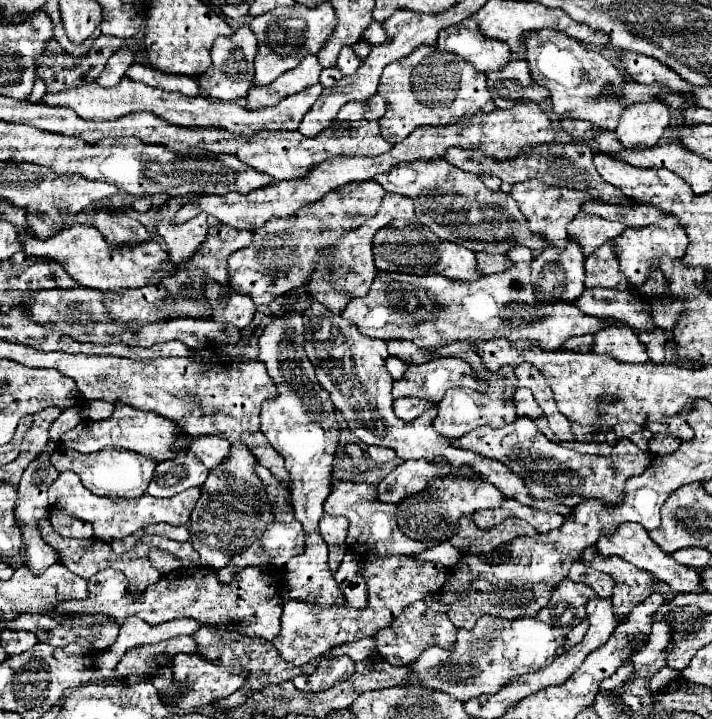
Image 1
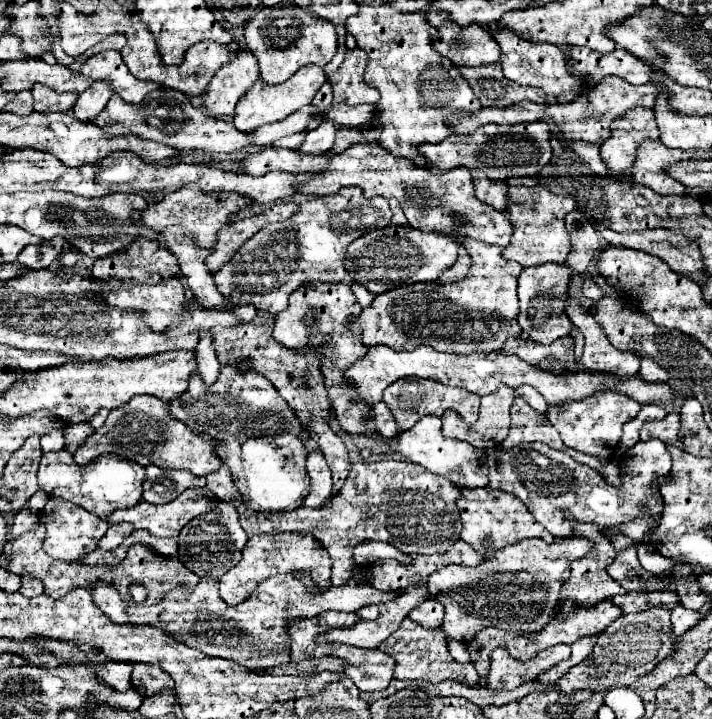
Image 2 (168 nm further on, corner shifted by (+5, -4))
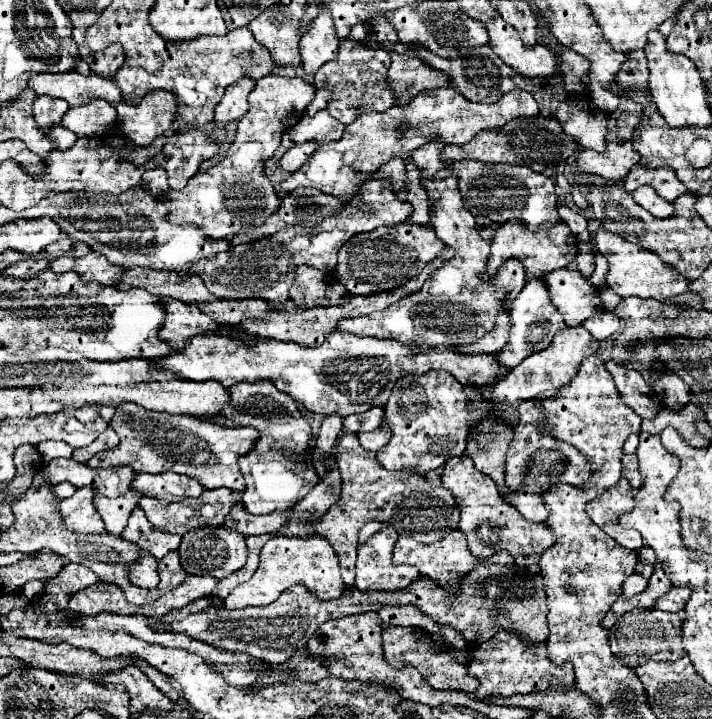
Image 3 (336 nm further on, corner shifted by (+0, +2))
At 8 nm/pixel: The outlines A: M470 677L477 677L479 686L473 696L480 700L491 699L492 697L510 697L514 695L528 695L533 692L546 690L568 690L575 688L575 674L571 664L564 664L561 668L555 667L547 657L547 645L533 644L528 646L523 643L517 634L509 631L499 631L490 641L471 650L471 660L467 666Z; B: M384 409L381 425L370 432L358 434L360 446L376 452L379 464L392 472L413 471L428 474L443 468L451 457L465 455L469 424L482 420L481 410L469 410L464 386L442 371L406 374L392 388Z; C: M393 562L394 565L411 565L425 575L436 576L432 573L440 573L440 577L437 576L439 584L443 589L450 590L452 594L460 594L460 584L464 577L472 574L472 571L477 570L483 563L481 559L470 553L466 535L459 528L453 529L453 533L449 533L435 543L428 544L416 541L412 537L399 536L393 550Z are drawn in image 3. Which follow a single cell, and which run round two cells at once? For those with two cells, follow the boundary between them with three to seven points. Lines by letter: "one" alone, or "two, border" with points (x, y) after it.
A: one
B: two, border (385, 417), (390, 428), (391, 437), (376, 452)
C: one

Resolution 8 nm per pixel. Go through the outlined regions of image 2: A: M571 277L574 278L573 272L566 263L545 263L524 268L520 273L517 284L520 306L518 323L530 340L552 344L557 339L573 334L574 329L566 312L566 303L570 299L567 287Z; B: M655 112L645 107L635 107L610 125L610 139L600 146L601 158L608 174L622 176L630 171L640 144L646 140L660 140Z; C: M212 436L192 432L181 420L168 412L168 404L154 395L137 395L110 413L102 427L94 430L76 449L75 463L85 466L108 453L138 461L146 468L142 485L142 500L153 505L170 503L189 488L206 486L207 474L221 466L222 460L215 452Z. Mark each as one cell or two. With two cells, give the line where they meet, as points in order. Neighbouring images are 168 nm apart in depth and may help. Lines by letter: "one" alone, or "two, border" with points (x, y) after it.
A: one
B: one
C: two, border (145, 467), (148, 464), (154, 464), (166, 469), (180, 468), (190, 470), (203, 478)

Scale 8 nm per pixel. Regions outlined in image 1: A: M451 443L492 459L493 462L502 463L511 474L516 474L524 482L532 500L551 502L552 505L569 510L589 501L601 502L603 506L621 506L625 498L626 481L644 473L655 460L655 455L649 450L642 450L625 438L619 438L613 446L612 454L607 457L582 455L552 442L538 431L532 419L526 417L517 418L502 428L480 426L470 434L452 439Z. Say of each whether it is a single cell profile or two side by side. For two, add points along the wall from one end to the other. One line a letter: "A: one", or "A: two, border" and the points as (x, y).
A: one

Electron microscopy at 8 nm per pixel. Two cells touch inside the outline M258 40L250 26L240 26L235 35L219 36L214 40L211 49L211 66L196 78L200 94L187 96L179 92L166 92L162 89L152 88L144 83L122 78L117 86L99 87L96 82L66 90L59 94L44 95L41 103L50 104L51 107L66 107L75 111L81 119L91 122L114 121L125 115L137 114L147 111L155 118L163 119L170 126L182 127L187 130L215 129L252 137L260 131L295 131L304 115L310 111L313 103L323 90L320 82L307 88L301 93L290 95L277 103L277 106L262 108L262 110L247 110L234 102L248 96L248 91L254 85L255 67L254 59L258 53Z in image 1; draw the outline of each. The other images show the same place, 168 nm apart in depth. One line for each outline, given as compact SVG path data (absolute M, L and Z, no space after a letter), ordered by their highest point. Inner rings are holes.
M247 25L235 30L235 35L217 37L212 44L210 68L196 78L200 93L222 102L234 102L248 96L248 91L254 85L254 59L258 53L258 47L256 35Z
M122 78L117 86L105 88L99 87L96 82L86 84L66 90L59 94L44 95L41 103L50 104L51 107L66 107L75 111L81 119L91 122L114 121L121 119L125 115L137 114L139 111L147 111L155 118L163 119L163 122L170 126L182 127L187 130L195 129L215 129L234 133L234 135L244 135L246 138L252 137L260 131L295 131L304 115L310 111L313 103L323 90L320 82L307 88L301 93L290 95L277 103L277 106L262 108L262 110L247 110L240 107L236 102L222 102L202 95L187 96L179 92L166 92L162 89L152 88L144 83Z

